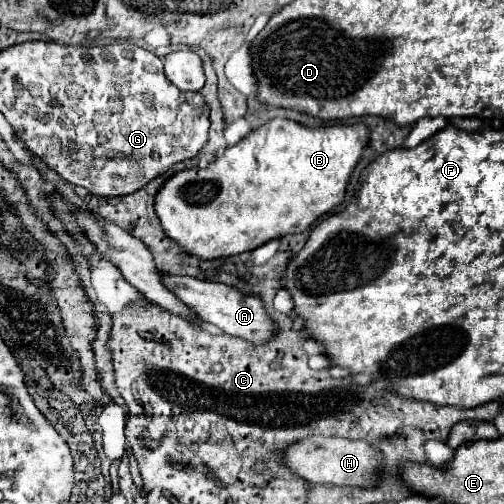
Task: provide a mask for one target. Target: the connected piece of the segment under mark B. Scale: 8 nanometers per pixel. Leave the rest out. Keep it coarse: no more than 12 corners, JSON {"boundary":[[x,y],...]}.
{"boundary":[[271,119],[155,211],[217,259],[341,205],[365,123]]}

